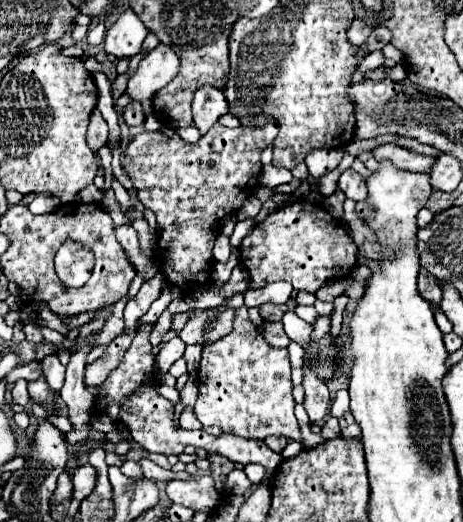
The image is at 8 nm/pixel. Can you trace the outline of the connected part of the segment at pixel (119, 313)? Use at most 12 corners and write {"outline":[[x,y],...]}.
{"outline":[[127,296],[115,302],[111,316],[95,338],[95,346],[123,332]]}

